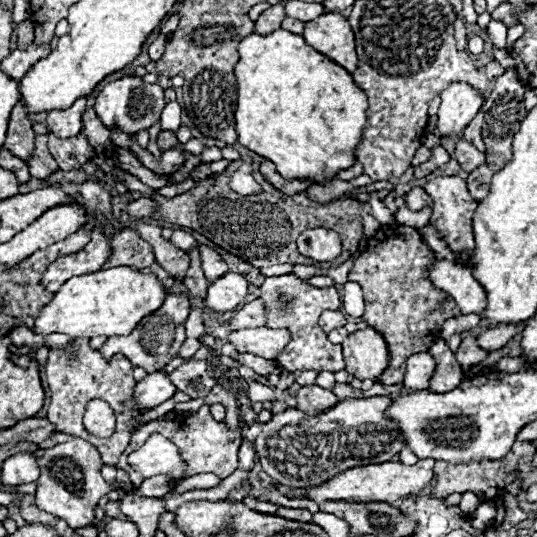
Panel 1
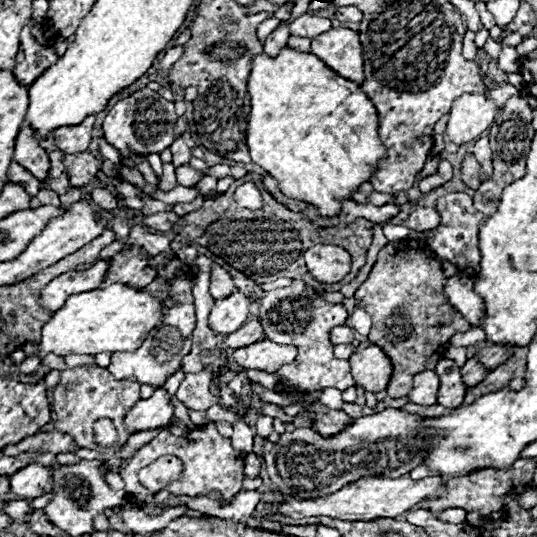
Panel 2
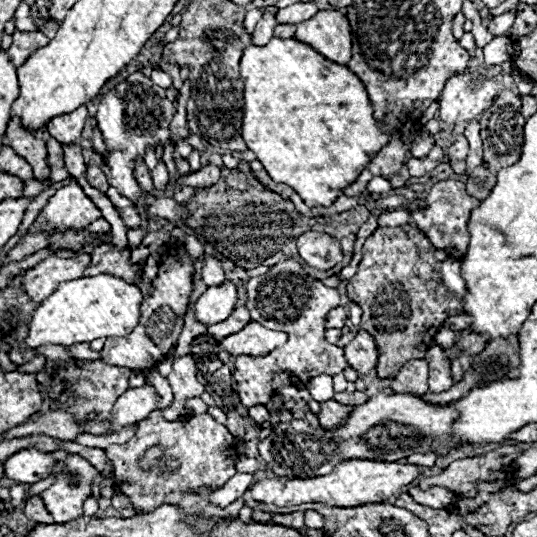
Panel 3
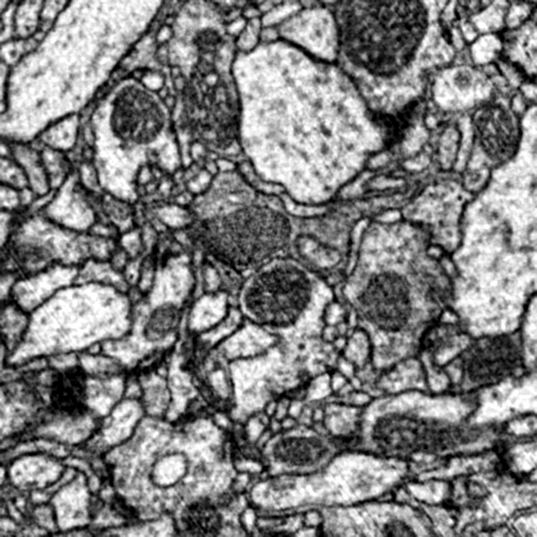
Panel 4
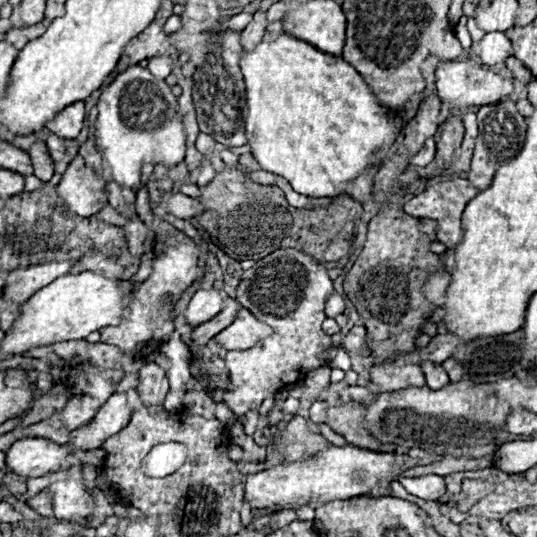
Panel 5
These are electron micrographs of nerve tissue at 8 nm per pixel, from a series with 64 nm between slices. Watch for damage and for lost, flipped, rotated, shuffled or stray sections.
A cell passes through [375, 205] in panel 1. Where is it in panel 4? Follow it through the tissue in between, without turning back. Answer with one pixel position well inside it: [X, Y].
[389, 217]

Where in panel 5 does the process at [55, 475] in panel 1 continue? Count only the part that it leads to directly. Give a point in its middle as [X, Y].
[71, 503]

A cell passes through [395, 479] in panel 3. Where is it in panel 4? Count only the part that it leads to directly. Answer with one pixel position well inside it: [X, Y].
[352, 479]

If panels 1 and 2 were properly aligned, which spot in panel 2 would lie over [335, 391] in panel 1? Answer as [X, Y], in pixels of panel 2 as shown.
[343, 406]

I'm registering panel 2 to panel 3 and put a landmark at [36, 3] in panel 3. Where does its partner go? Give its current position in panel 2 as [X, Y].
[45, 17]

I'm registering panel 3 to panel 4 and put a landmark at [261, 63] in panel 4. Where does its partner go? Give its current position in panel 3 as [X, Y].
[271, 63]

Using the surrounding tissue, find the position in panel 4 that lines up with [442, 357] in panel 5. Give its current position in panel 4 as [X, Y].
[443, 361]

